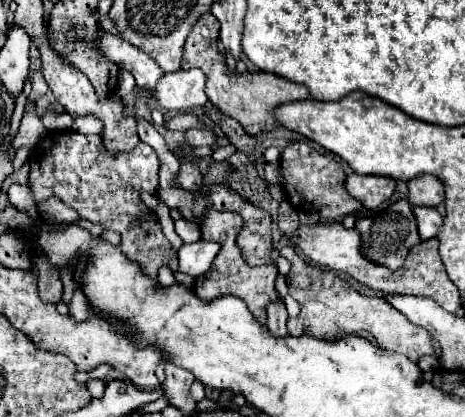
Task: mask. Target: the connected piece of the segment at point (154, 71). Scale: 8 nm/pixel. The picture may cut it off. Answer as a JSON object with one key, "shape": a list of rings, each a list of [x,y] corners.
{"shape":[[[100,30],[100,48],[104,48],[104,54],[116,60],[120,68],[132,72],[138,88],[148,90],[148,92],[156,90],[156,84],[160,76],[164,76],[164,70],[156,64],[154,58],[150,58],[146,52],[132,46],[130,42],[116,38],[104,30]]]}

